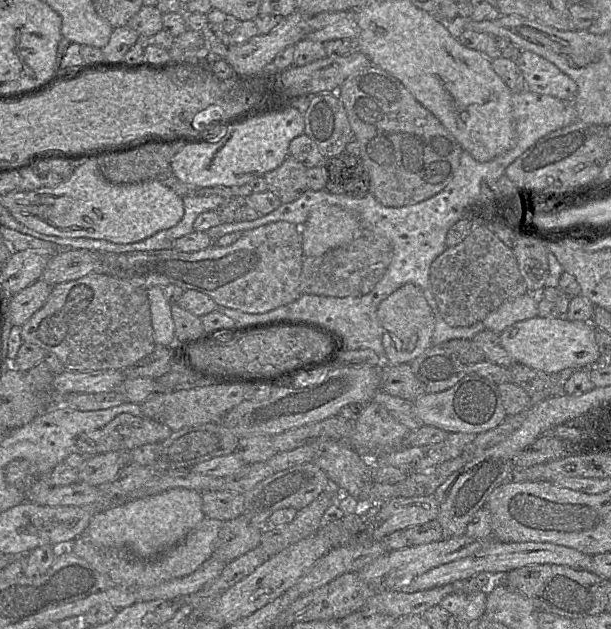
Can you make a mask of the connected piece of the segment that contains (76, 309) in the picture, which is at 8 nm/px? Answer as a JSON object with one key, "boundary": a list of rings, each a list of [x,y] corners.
{"boundary":[[[102,273],[53,286],[45,305],[21,326],[21,338],[54,353],[71,371],[123,370],[157,347],[147,290]]]}

